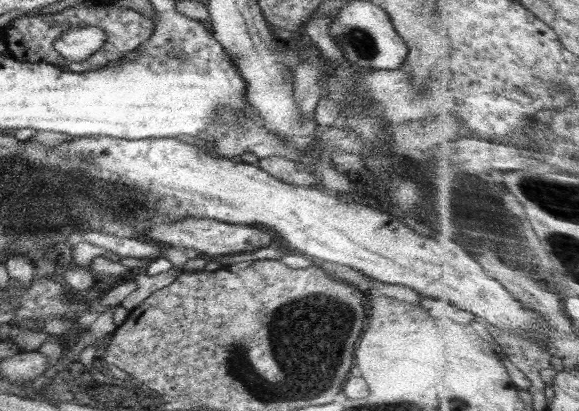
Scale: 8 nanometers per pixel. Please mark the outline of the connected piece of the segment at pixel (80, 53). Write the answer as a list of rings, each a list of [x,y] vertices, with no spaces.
[[[79,25],[62,34],[56,40],[54,49],[70,61],[81,62],[101,49],[107,40],[106,32],[98,26]]]

